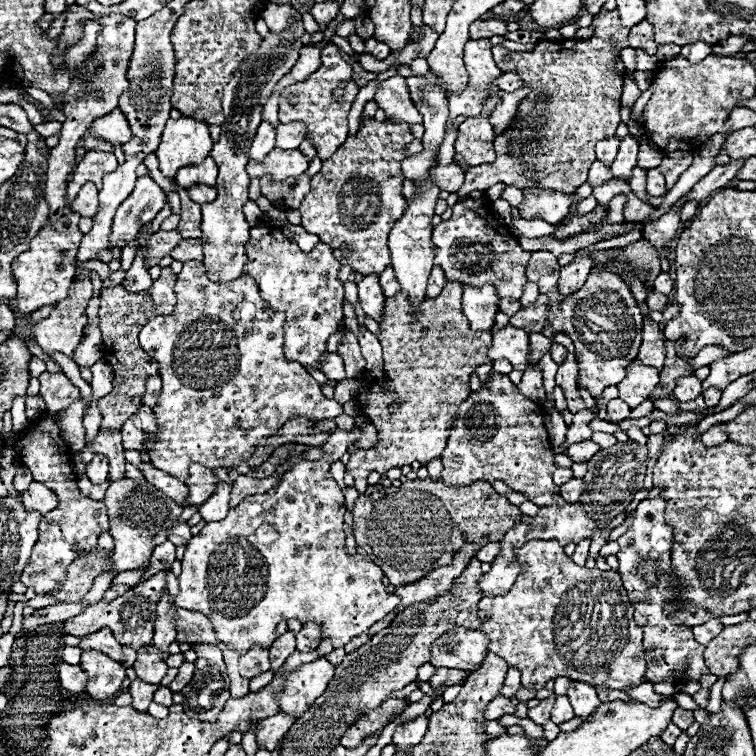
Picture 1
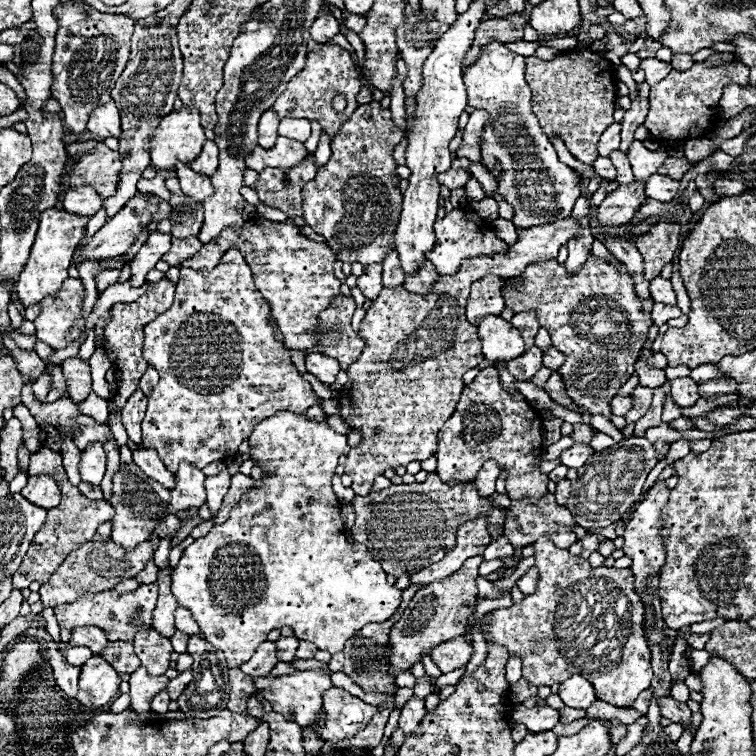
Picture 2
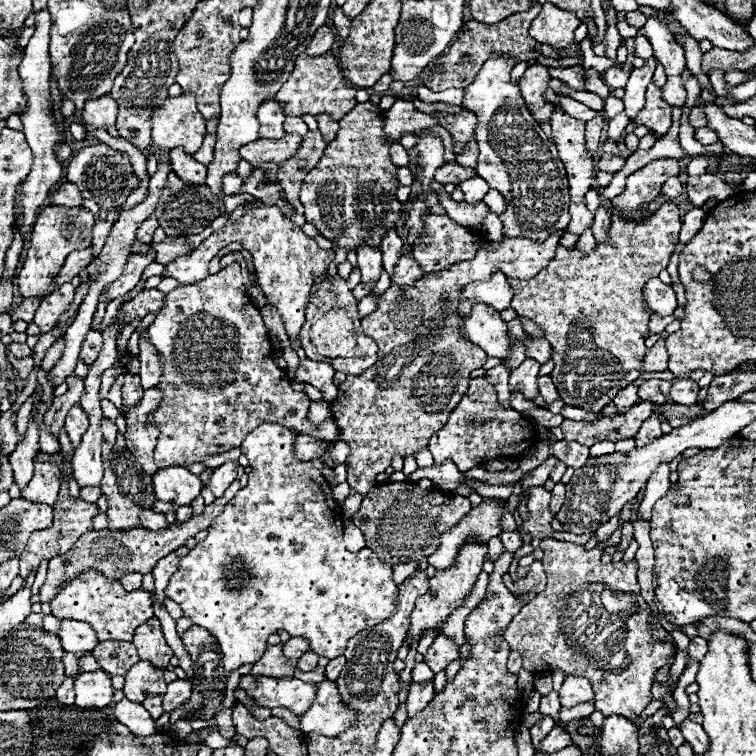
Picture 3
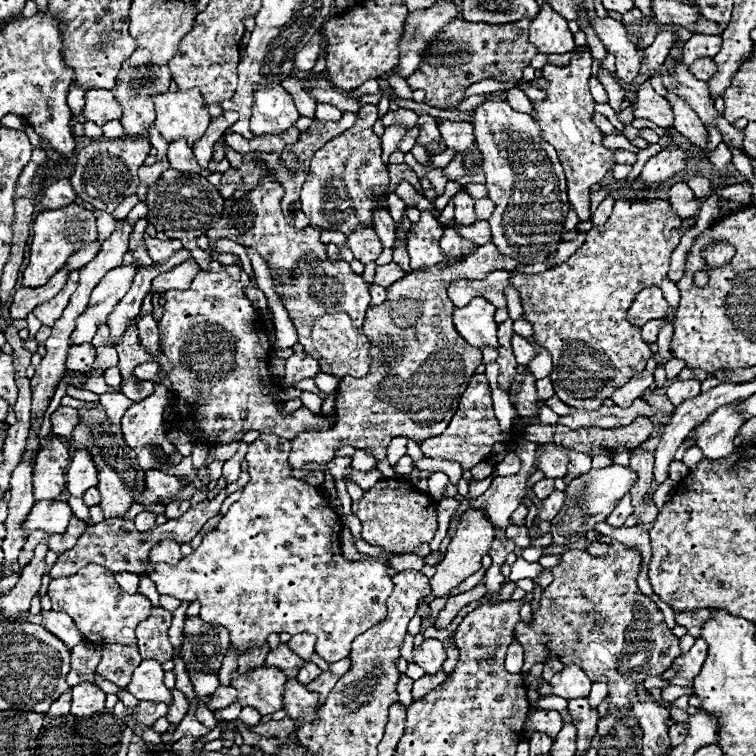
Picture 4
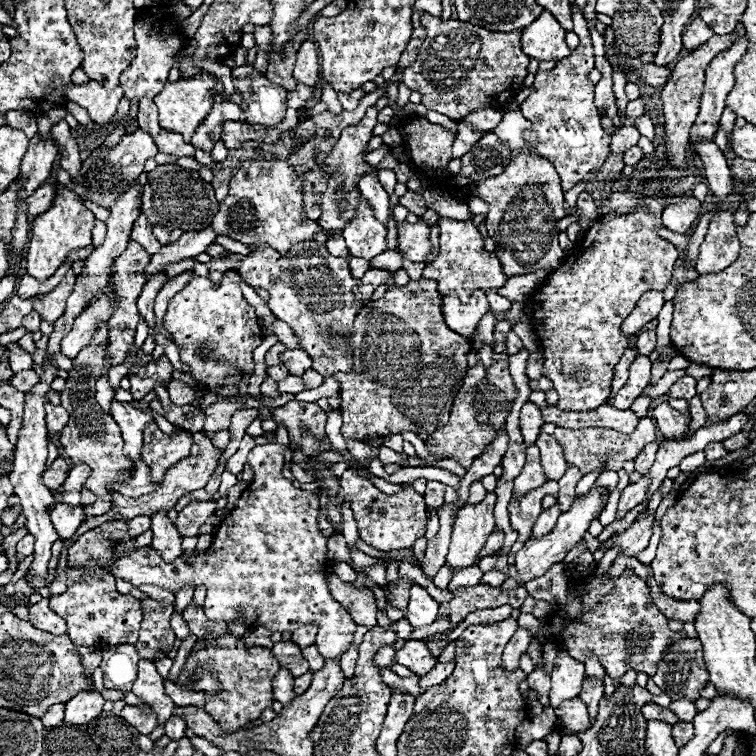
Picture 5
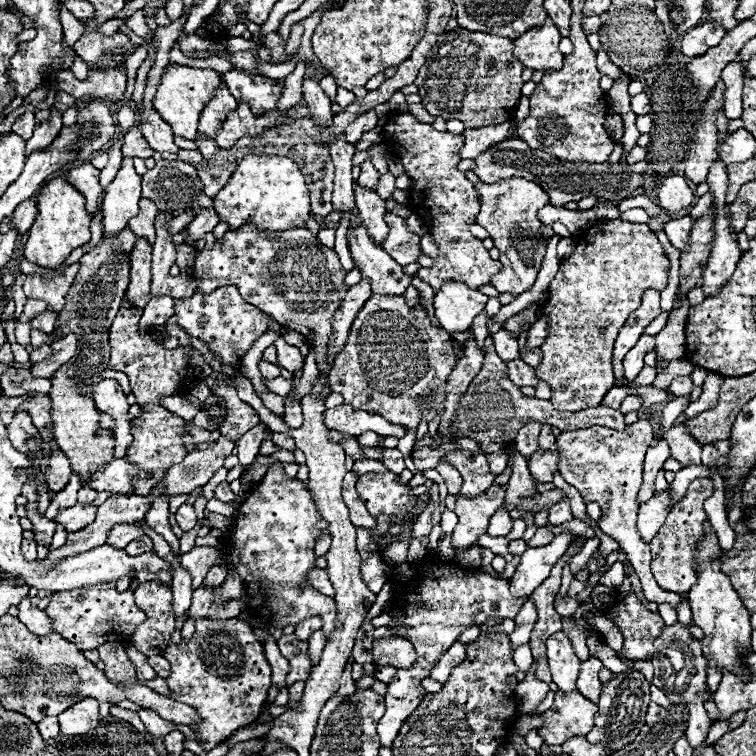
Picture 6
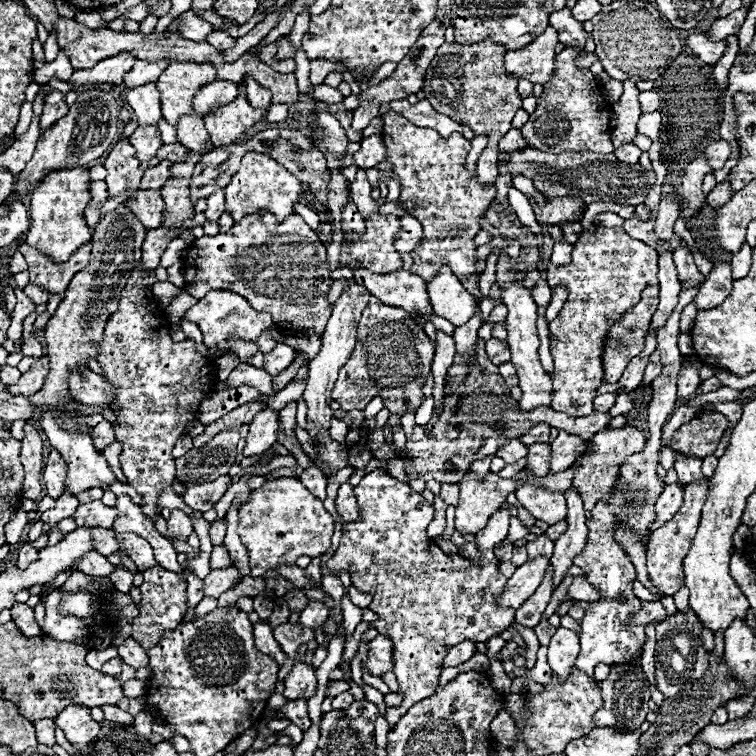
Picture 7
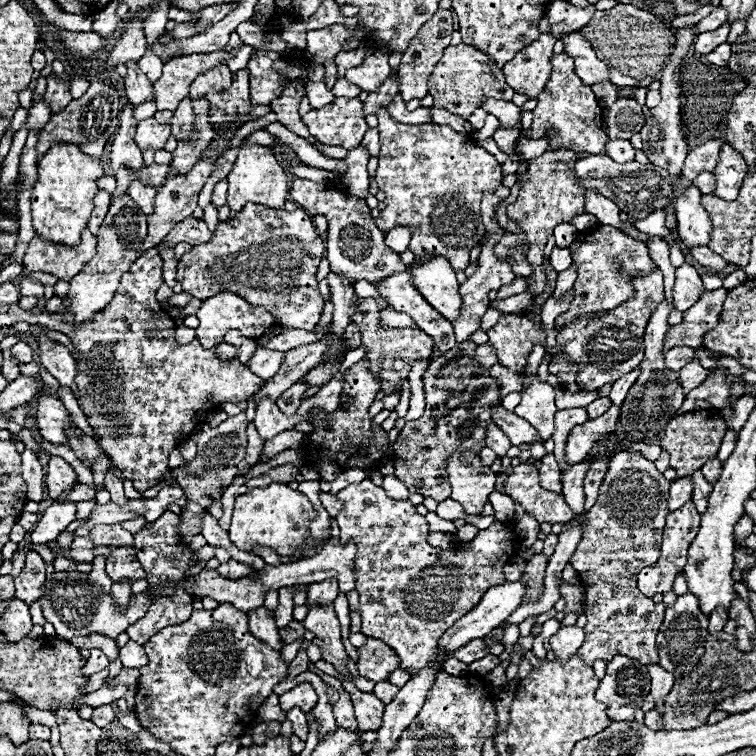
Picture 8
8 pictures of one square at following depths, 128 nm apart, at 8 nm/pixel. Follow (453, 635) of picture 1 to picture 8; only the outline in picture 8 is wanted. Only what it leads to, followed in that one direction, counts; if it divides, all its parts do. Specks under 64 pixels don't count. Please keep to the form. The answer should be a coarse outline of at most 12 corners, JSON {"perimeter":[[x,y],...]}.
{"perimeter":[[382,640],[358,648],[360,676],[388,680],[400,658]]}

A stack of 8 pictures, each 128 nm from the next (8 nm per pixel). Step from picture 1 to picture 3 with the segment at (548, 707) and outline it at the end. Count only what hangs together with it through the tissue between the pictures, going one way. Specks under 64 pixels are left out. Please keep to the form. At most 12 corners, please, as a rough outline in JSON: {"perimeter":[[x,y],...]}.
{"perimeter":[[544,716],[532,726],[532,746],[540,744],[554,728],[554,720]]}

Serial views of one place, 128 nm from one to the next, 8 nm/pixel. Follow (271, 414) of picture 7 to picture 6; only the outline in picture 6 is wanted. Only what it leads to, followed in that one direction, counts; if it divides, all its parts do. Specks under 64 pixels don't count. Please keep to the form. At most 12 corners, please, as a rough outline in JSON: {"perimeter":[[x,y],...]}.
{"perimeter":[[266,424],[238,440],[240,464],[248,466],[256,460],[262,442],[268,436]]}

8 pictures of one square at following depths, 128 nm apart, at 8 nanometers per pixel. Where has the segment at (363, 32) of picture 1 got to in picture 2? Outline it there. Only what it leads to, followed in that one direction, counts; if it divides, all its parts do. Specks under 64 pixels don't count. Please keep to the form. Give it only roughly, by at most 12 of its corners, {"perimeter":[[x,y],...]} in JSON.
{"perimeter":[[345,13],[344,24],[360,34],[366,24],[364,16]]}

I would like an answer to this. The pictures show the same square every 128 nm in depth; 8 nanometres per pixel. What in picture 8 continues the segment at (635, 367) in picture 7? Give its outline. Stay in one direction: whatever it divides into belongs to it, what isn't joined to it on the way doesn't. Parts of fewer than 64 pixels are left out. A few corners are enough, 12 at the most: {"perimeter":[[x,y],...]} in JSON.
{"perimeter":[[640,368],[614,382],[610,400],[620,406],[640,376]]}

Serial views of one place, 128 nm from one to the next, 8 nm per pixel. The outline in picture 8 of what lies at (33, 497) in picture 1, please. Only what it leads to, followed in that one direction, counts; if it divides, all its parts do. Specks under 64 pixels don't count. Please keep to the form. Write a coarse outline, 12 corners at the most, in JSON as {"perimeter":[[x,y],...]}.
{"perimeter":[[60,456],[48,462],[46,488],[52,498],[78,482],[74,468]]}

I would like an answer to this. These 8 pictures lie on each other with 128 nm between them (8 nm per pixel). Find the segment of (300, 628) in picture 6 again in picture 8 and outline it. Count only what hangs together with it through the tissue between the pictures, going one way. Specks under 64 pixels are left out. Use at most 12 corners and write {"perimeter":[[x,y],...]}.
{"perimeter":[[336,578],[310,584],[306,604],[330,604]]}

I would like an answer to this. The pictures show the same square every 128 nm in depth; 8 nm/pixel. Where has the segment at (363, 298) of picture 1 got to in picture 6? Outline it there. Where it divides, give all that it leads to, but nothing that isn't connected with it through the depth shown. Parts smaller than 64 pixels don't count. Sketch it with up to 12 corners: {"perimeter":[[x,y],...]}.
{"perimeter":[[356,184],[356,206],[372,240],[388,234],[384,200]]}

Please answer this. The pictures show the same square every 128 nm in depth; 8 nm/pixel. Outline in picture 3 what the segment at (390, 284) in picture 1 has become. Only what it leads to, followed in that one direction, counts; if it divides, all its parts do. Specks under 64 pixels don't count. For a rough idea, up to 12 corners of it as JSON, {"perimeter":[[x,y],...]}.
{"perimeter":[[394,228],[380,242],[384,268],[394,272],[400,258],[402,240]]}

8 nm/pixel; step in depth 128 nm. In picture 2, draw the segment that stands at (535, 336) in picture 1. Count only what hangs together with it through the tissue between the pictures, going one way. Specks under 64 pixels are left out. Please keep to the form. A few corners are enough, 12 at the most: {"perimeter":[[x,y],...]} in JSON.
{"perimeter":[[532,346],[508,362],[508,372],[528,382],[542,366],[542,350]]}

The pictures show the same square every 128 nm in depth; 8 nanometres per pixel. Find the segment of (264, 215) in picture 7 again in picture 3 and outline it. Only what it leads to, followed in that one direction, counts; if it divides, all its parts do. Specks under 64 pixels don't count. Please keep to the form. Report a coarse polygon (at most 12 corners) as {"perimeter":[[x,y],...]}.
{"perimeter":[[340,274],[316,278],[298,338],[358,376],[378,358]]}

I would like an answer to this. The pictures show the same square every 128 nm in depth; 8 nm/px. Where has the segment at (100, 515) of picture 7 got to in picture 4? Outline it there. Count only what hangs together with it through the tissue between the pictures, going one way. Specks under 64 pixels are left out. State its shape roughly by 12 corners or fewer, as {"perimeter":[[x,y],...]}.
{"perimeter":[[40,500],[24,530],[60,534],[68,528],[68,502]]}

